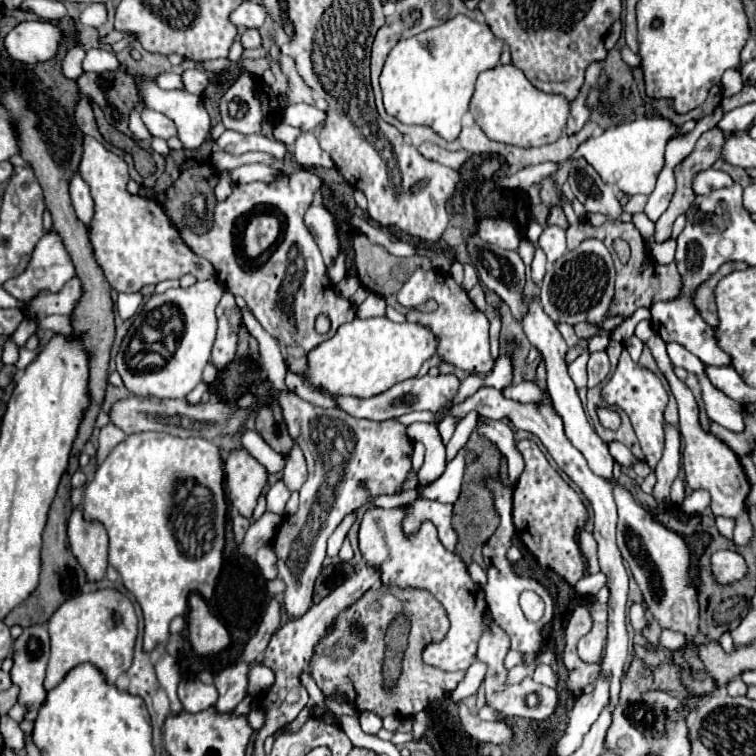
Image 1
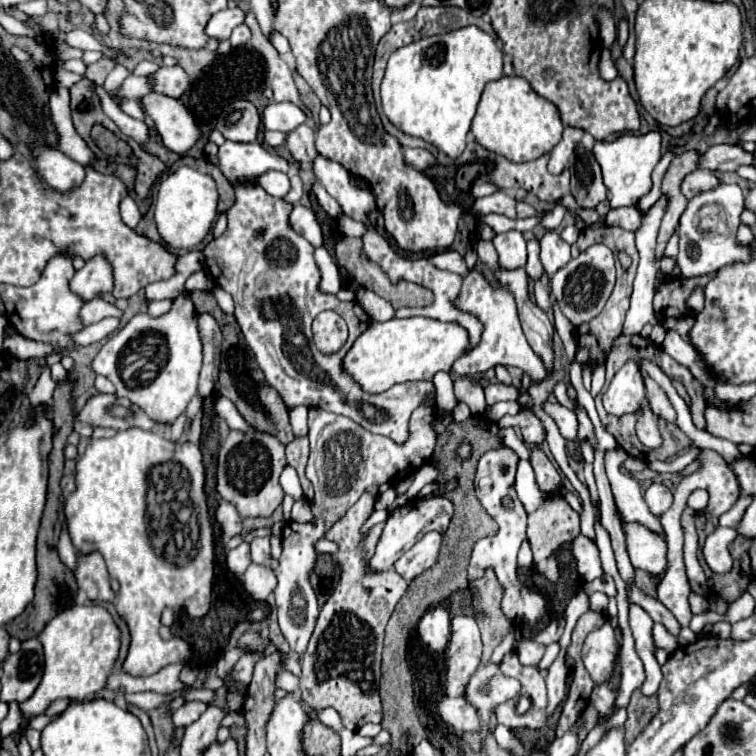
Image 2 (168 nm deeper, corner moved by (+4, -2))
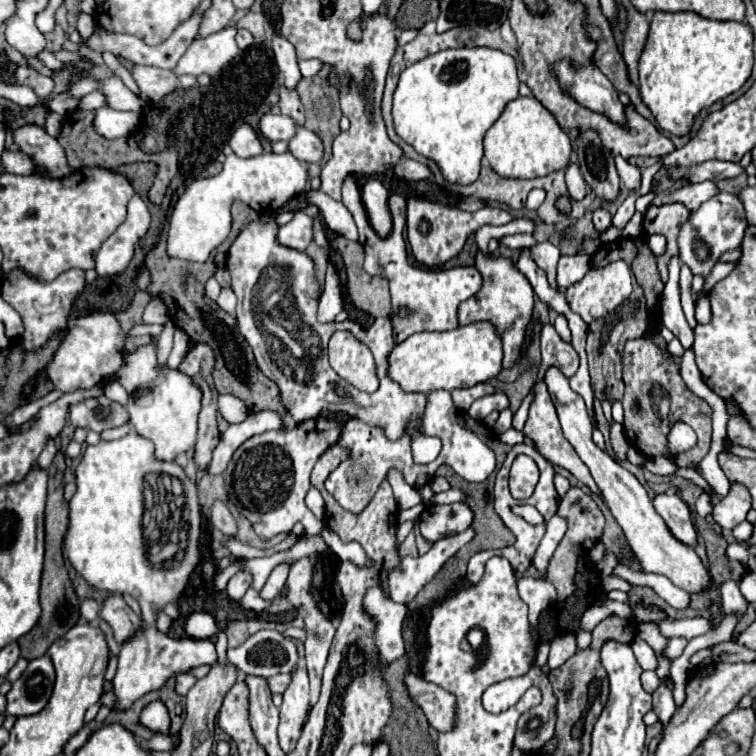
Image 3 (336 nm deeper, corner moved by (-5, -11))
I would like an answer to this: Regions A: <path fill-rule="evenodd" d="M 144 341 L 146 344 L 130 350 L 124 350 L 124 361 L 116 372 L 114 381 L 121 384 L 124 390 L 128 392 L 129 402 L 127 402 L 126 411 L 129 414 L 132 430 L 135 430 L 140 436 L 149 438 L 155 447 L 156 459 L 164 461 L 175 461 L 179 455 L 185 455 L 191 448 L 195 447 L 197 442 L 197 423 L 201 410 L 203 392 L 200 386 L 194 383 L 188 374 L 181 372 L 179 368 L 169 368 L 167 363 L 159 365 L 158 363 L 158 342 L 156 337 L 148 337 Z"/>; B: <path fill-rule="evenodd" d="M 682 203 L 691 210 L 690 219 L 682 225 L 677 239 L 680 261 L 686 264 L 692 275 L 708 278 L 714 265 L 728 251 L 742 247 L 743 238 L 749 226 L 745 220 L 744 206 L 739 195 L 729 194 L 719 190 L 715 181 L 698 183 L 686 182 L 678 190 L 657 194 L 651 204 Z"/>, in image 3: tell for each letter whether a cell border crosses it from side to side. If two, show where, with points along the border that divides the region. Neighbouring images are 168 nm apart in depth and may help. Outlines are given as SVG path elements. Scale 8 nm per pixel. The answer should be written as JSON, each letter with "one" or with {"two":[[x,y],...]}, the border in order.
{"A":"one","B":{"two":[[720,190],[706,200],[691,212]]}}

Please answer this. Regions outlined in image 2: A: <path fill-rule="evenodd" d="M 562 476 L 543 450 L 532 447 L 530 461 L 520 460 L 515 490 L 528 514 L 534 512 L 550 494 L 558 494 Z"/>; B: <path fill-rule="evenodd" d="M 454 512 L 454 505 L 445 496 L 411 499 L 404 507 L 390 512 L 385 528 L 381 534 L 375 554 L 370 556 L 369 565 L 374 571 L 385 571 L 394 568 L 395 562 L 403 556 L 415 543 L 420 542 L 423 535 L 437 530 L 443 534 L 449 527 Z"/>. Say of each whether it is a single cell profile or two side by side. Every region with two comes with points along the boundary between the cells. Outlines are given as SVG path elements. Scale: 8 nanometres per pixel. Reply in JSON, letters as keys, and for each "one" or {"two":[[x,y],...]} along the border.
{"A":{"two":[[530,461],[536,482],[548,495]]},"B":"one"}

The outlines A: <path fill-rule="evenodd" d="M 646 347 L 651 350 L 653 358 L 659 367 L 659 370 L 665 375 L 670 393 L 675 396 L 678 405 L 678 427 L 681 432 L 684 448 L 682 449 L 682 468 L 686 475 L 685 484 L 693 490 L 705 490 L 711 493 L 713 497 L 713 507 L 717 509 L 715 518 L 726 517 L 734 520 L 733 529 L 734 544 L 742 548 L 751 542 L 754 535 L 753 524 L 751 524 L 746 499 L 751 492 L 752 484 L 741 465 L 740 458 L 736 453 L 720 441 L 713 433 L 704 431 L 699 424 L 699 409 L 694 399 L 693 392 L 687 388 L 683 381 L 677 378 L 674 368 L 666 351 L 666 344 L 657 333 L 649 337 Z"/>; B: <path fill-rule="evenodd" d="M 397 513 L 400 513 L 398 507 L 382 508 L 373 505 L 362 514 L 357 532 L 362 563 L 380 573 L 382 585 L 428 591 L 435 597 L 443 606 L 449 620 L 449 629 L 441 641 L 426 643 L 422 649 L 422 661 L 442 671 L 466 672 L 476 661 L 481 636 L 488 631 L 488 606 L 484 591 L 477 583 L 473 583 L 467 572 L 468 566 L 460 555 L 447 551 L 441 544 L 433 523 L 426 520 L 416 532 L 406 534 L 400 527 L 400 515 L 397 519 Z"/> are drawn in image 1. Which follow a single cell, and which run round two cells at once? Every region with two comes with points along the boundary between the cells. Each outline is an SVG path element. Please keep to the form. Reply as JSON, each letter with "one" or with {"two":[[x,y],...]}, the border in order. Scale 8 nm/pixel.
{"A":"one","B":"one"}

